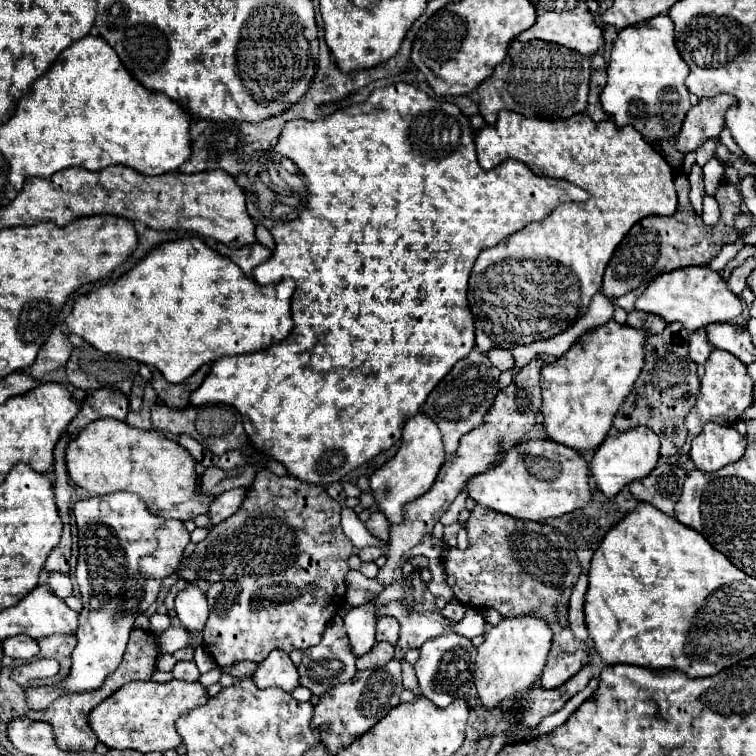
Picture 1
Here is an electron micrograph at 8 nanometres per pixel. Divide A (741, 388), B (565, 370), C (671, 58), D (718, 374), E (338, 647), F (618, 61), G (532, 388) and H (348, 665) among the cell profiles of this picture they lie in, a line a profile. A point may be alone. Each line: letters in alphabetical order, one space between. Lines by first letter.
A D
B
C F
E H
G

